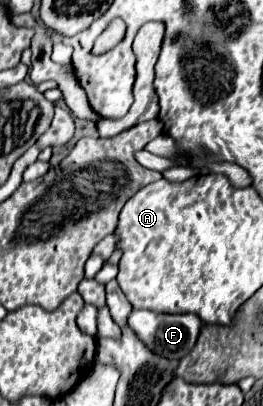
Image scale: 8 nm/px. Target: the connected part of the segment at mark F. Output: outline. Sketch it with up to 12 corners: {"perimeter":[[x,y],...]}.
{"perimeter":[[132,310],[130,328],[160,356],[180,360],[200,334],[194,314]]}

